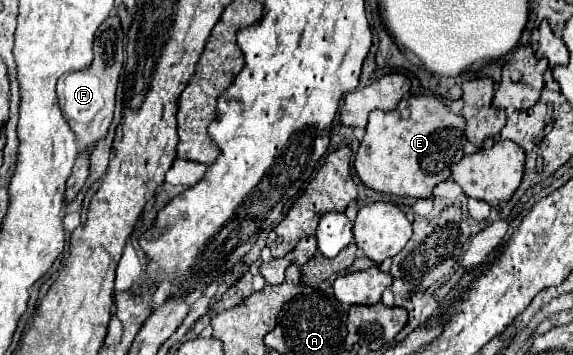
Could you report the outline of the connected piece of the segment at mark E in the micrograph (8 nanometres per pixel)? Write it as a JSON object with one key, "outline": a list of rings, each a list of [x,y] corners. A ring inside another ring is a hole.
{"outline":[[[409,96],[399,102],[395,110],[373,110],[369,114],[369,124],[365,128],[365,138],[355,154],[355,172],[359,180],[377,192],[395,194],[395,196],[411,196],[411,198],[431,198],[433,188],[451,178],[451,166],[463,158],[463,146],[467,142],[465,134],[465,118],[453,114],[441,100],[433,96]]]}

